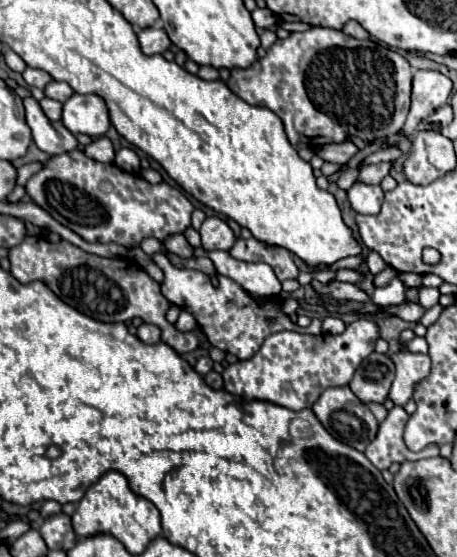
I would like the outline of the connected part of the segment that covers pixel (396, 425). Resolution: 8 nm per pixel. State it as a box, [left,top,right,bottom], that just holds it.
[365,405,439,469]

